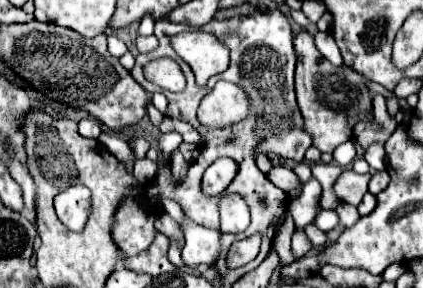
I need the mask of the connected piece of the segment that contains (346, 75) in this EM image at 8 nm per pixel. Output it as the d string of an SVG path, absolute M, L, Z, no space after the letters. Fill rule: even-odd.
M307 30L295 34L295 52L295 94L305 132L309 132L309 136L313 138L315 148L319 148L321 152L333 152L341 142L351 138L351 126L347 124L349 118L367 114L369 122L373 122L373 96L369 90L369 80L345 64L333 66L329 60L325 60Z

